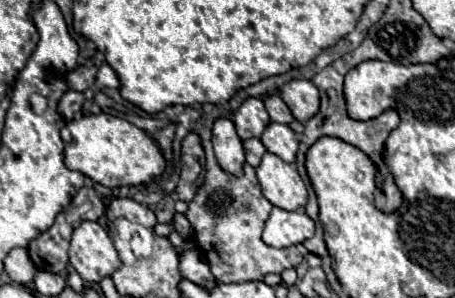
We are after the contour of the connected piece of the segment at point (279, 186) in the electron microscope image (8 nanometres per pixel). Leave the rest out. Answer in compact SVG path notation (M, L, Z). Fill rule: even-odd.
M265 153L257 167L261 191L269 203L285 211L297 211L307 203L307 189L293 163L285 163L273 153Z

